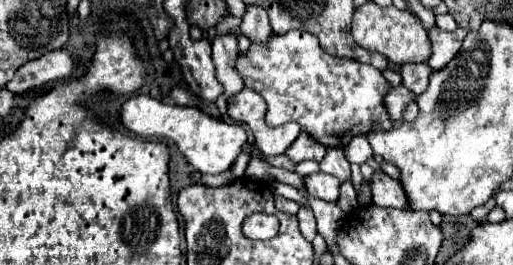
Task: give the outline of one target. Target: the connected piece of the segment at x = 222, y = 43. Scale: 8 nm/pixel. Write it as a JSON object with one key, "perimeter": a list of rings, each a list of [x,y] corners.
{"perimeter":[[[229,31],[225,35],[217,35],[213,39],[213,63],[217,69],[217,77],[225,87],[225,97],[233,97],[237,91],[241,91],[243,79],[235,71],[235,59],[239,53],[239,35]]]}

